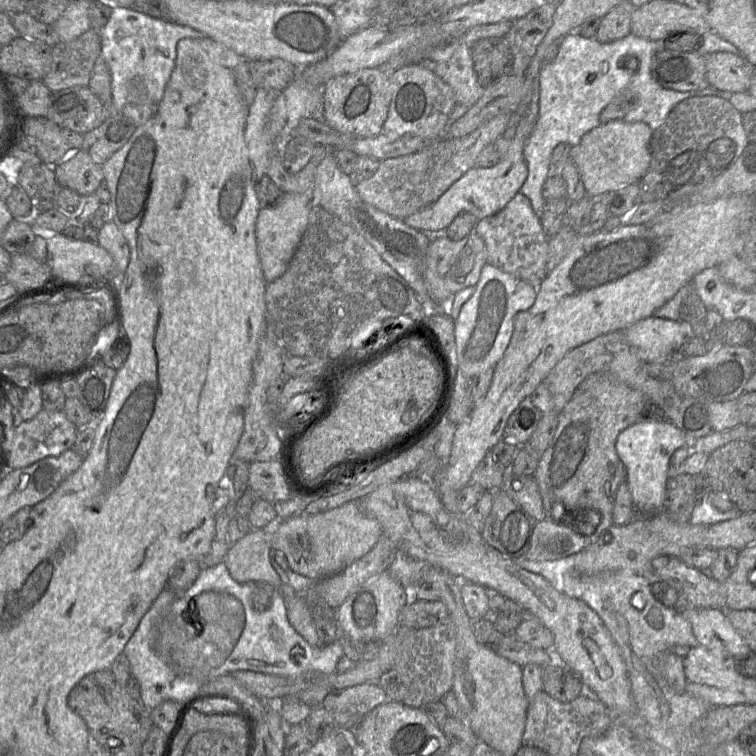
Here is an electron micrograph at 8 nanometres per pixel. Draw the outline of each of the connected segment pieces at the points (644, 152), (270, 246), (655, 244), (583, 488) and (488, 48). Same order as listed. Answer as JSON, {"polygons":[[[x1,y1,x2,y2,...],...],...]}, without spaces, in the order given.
{"polygons":[[[612,121,586,133,580,143,570,149,586,195,595,200,608,192,637,184,646,174,651,162,650,142,653,131,641,122]],[[285,193,282,199,271,207,262,207,256,221,256,243,262,273,267,283,279,278,298,247,307,228,313,195]],[[729,196,708,203,673,208,644,224,624,223,610,232,599,230,593,234,579,235,568,254,538,286,534,304,514,316,514,330,510,342,494,367,487,394,482,401,474,404,469,416,457,425,448,460,431,481,438,492,444,492,446,489,459,491,469,484,479,462,503,438,507,420,513,411,522,400,530,397,551,369,570,350,598,336,625,331,637,322,651,317,680,289,691,284,698,273,708,268,717,268,722,262,740,256,748,219,749,199]],[[593,373,578,385,560,412,555,434,548,448,539,456,533,477,538,484,547,516,568,526,577,534,590,537,595,535,592,544,613,524,615,495,619,486,626,482,626,469,615,449,617,437,623,430,641,420,647,402,642,392,617,381,609,374]],[[504,37,479,39,470,51,474,71,483,87,512,72,513,54]]]}

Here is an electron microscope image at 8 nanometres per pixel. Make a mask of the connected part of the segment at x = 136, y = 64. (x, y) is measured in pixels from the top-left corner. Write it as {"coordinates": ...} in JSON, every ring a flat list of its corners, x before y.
{"coordinates":[[119,5,113,6,108,22,98,32,101,57,111,75,113,105,116,111,132,119,136,127,146,123,157,112,175,66,177,42,182,38,205,36,187,25]]}

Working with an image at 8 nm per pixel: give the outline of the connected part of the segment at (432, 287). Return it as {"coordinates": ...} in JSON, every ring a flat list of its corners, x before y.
{"coordinates":[[475,232,458,241,449,239,444,233,431,235,424,261,424,280,429,296,437,303,448,303,457,291,477,284,486,263,485,243]]}

